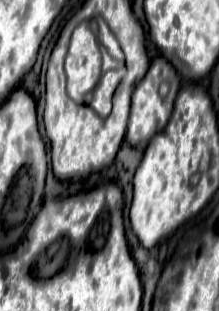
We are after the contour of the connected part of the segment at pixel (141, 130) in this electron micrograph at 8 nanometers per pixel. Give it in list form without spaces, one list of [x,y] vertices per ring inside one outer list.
[[[154,56],[150,62],[150,68],[146,72],[146,76],[134,86],[132,92],[132,106],[130,106],[130,120],[128,120],[128,132],[126,132],[126,140],[132,146],[146,146],[148,140],[164,130],[170,114],[172,114],[172,104],[176,98],[176,92],[180,90],[180,76],[178,72],[174,72],[174,68],[170,68],[170,64],[166,64],[166,60],[162,60],[162,56]]]

